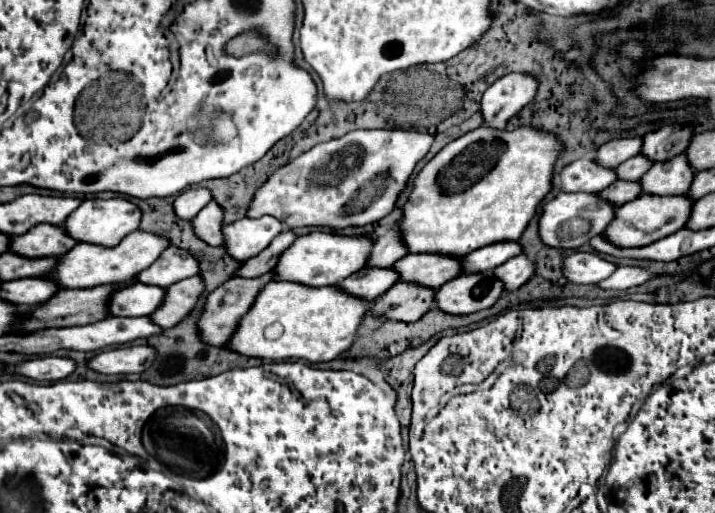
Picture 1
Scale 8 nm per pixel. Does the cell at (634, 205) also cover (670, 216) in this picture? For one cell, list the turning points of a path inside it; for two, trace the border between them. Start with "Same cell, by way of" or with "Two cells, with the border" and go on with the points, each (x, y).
Same cell, by way of (660, 216)

